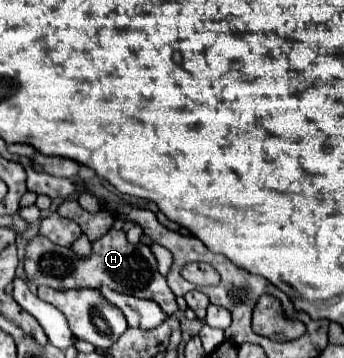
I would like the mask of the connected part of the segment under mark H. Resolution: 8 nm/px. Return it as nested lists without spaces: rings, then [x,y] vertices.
[[[111,229],[105,233],[97,243],[93,243],[93,251],[87,257],[69,257],[65,255],[65,247],[51,243],[47,237],[37,235],[29,241],[27,253],[25,253],[25,271],[27,279],[31,283],[47,285],[53,289],[99,289],[99,287],[111,287],[121,293],[131,293],[135,297],[153,299],[161,305],[161,309],[167,315],[173,315],[179,311],[175,295],[169,291],[167,277],[163,277],[157,269],[157,259],[149,245],[143,243],[129,243],[123,229]]]

